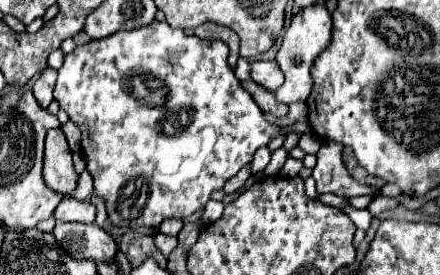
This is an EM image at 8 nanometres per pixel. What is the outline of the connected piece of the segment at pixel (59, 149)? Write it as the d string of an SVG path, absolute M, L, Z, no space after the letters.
M50 130L46 136L46 150L44 150L44 182L48 188L62 196L72 196L78 188L78 172L74 170L72 152L64 138L64 132Z

